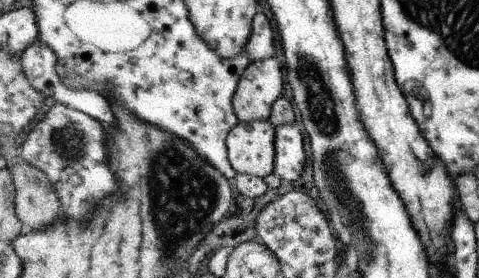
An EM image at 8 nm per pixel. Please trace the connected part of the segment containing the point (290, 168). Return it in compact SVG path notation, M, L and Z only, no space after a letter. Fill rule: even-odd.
M278 125L275 127L276 158L273 164L273 174L282 183L296 182L306 168L306 150L304 140L296 125Z

